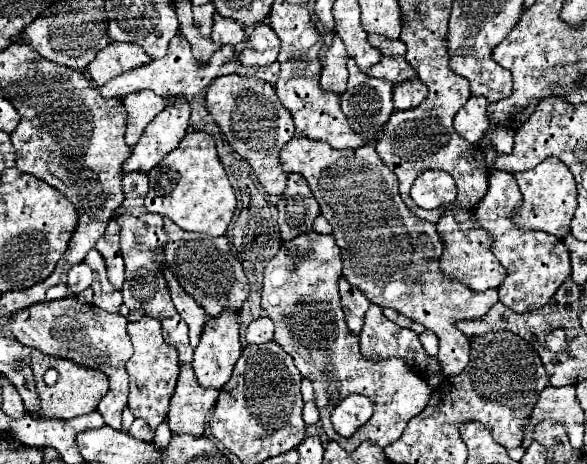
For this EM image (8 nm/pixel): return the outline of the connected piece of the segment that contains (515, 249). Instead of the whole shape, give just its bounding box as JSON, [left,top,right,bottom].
[476,171,570,313]

